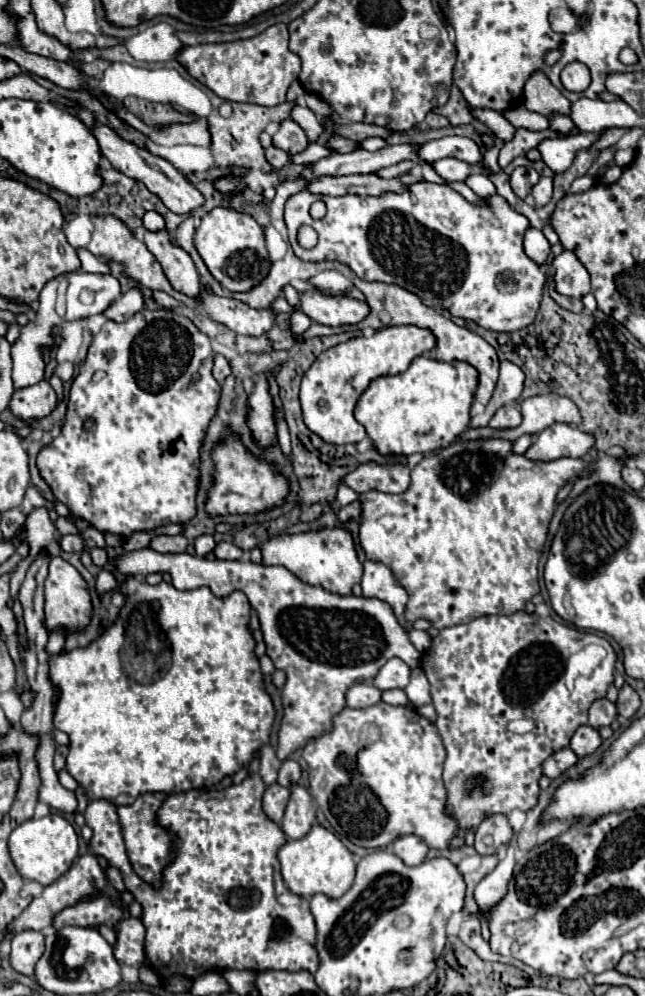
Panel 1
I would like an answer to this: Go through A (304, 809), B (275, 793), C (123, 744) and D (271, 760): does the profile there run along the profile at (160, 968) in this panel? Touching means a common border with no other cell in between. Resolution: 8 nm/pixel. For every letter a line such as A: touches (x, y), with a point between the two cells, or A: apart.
A: touches (283, 831)
B: touches (264, 810)
C: touches (184, 791)
D: touches (262, 778)

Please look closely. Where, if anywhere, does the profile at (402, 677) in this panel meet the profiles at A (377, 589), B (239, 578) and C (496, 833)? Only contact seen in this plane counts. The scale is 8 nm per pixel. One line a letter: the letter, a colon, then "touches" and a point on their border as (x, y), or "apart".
A: apart
B: touches (388, 660)
C: apart

